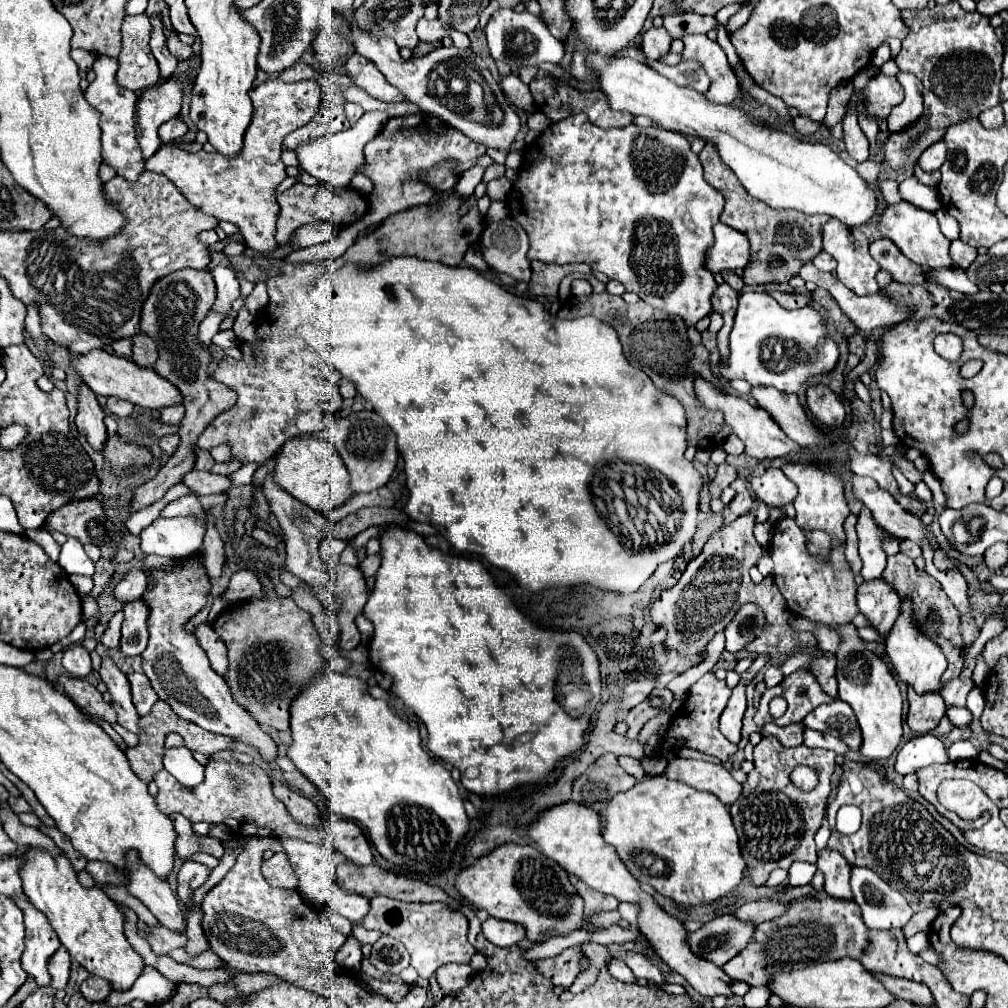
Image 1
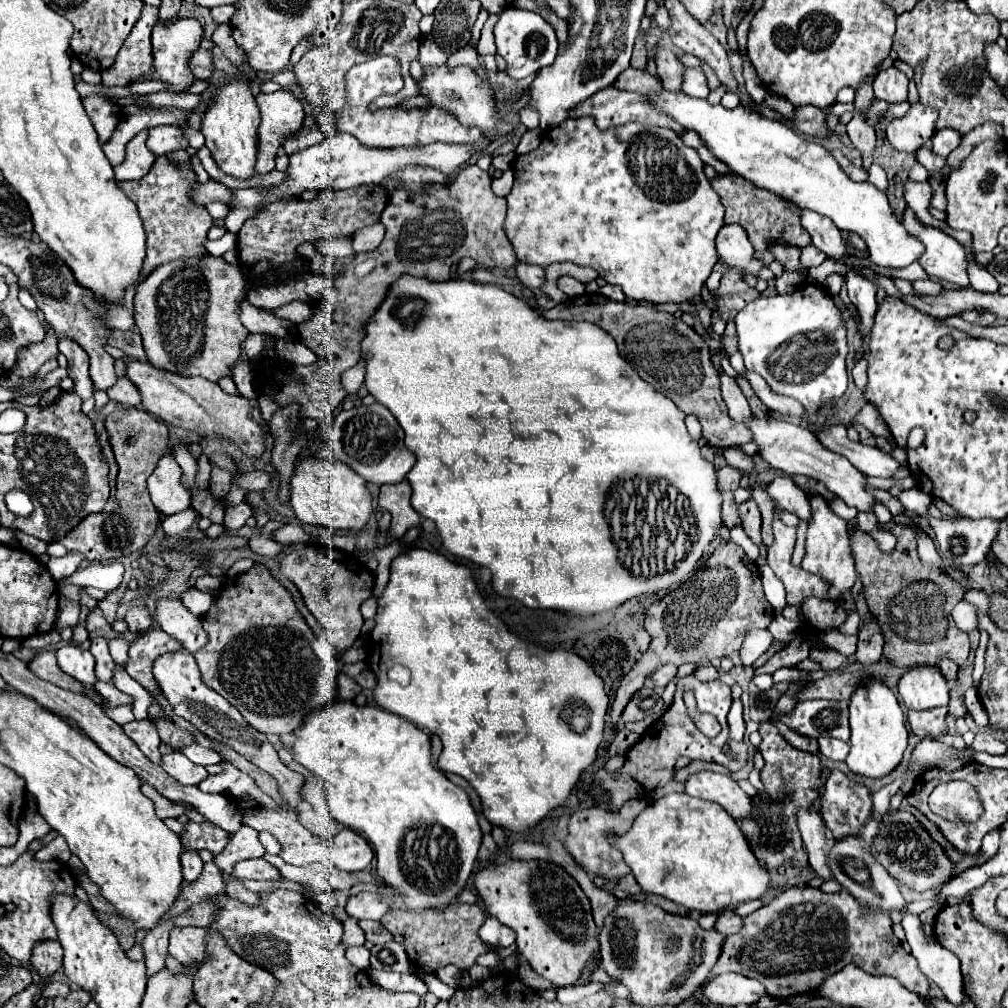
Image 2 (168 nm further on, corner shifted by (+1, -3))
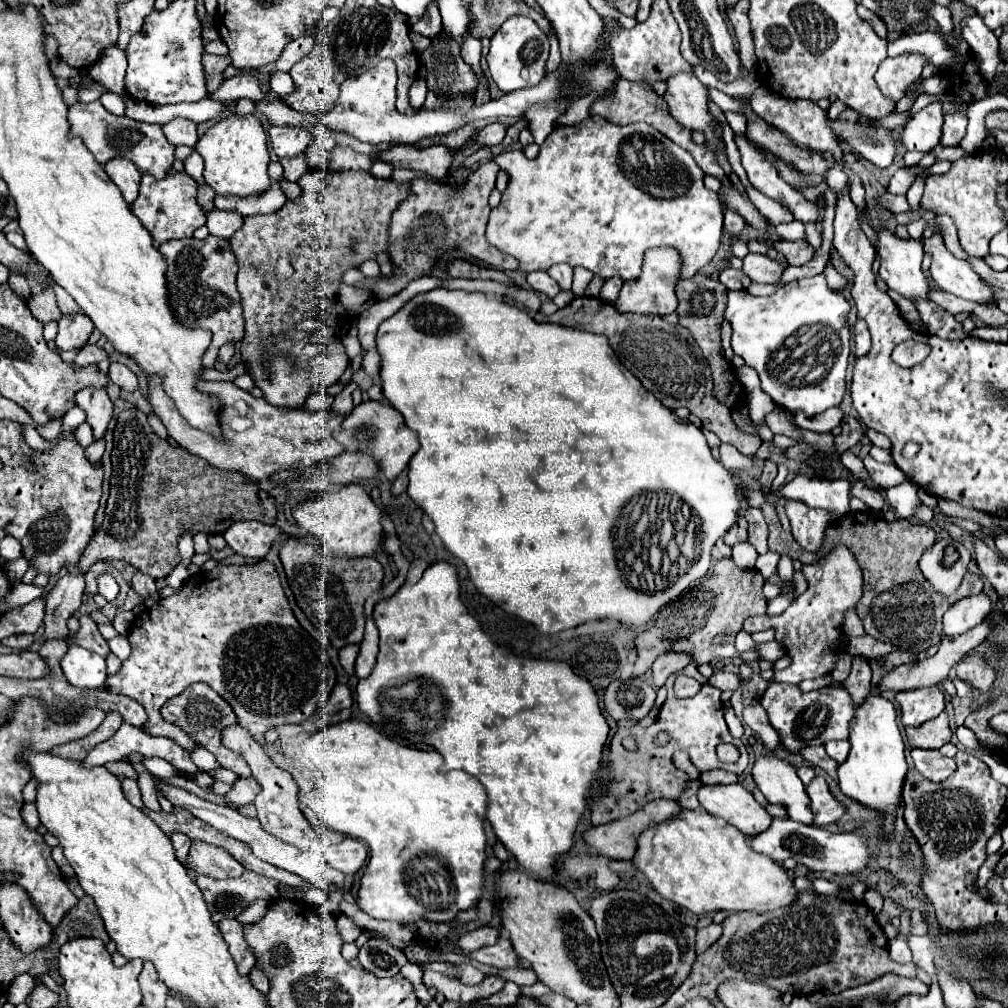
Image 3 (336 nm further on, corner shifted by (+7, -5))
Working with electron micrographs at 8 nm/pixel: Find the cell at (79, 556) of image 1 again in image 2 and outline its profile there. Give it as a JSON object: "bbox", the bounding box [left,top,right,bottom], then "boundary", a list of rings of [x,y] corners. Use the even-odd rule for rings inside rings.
{"bbox":[65,562,123,594],"boundary":[[[111,562],[111,564],[87,564],[83,568],[77,568],[75,574],[65,578],[65,584],[73,586],[93,586],[103,590],[105,594],[113,592],[119,588],[123,580],[123,564],[121,562]]]}

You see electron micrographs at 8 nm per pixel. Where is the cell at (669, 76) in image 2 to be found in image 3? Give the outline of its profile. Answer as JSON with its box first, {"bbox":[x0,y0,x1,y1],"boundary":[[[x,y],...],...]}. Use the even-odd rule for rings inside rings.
{"bbox":[663,72,715,152],"boundary":[[[691,72],[671,74],[667,80],[663,100],[669,106],[671,116],[689,130],[701,130],[707,136],[707,148],[715,152],[713,140],[713,116],[707,110],[707,90]]]}

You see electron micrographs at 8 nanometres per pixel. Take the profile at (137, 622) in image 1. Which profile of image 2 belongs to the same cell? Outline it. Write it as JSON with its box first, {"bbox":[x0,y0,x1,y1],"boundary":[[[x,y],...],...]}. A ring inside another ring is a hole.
{"bbox":[125,606,151,634],"boundary":[[[133,606],[127,616],[125,616],[125,622],[129,624],[129,630],[135,632],[135,634],[141,634],[145,630],[151,628],[151,614],[145,606]]]}

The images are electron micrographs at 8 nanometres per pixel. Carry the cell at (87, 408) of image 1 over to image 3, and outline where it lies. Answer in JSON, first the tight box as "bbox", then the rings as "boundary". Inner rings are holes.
{"bbox":[55,314,93,352],"boundary":[[[73,314],[73,316],[63,316],[59,320],[59,332],[55,338],[55,344],[59,346],[59,350],[69,352],[69,350],[81,350],[91,332],[93,332],[93,324],[85,314]]]}

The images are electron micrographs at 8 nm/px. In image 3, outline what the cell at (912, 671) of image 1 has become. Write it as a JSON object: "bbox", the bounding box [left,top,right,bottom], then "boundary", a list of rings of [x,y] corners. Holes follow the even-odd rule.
{"bbox":[895,686,945,726],"boundary":[[[939,686],[897,692],[895,700],[901,706],[903,726],[919,726],[919,724],[935,718],[945,708],[943,698],[945,696]]]}

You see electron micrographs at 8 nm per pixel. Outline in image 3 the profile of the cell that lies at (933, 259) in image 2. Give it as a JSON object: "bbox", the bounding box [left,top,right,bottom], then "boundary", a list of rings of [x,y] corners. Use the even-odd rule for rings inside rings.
{"bbox":[923,232,995,304],"boundary":[[[939,232],[933,234],[931,238],[925,238],[923,244],[925,244],[925,252],[931,256],[929,274],[937,284],[937,288],[977,304],[995,302],[991,286],[979,278],[979,274],[971,268],[969,262],[955,258],[947,250],[943,236]]]}

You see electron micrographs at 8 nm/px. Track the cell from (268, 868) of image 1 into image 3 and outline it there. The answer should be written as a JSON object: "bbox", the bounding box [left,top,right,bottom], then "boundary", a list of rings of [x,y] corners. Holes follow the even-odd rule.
{"bbox":[189,842,245,878],"boundary":[[[193,842],[189,852],[189,868],[197,874],[211,878],[239,878],[245,866],[231,858],[223,848],[215,848],[205,842]]]}

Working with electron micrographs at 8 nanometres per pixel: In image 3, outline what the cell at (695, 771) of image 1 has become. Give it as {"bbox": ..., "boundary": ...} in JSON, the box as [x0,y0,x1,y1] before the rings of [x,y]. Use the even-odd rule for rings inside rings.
{"bbox":[697,784,773,836],"boundary":[[[703,784],[697,792],[697,798],[709,814],[727,820],[745,836],[763,832],[773,820],[741,784]]]}

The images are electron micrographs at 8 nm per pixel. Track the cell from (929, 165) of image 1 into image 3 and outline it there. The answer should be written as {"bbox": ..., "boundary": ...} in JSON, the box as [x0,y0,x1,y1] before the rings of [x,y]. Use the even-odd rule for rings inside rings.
{"bbox":[941,114,967,146],"boundary":[[[947,114],[943,122],[943,134],[941,134],[941,146],[959,146],[961,138],[965,136],[967,128],[967,118],[959,114]]]}

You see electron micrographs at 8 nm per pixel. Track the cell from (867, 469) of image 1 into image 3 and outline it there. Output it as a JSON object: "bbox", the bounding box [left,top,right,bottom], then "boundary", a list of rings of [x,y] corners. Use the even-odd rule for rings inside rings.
{"bbox":[863,456,907,490],"boundary":[[[865,456],[863,464],[865,464],[869,476],[873,478],[873,482],[885,490],[907,480],[907,476],[903,476],[903,472],[899,472],[899,468],[895,464],[881,464],[881,462],[873,460],[871,456]]]}

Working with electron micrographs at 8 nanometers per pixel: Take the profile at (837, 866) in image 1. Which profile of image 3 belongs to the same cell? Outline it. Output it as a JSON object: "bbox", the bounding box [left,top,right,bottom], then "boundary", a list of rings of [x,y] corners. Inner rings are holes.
{"bbox":[753,754,813,824],"boundary":[[[773,754],[757,758],[753,766],[753,780],[771,804],[779,804],[787,810],[791,820],[813,824],[809,796],[789,760]]]}

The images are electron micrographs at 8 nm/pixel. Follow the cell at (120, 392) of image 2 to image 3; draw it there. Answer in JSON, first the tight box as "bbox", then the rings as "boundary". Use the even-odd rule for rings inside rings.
{"bbox":[109,362,139,392],"boundary":[[[113,362],[109,366],[109,378],[113,384],[117,384],[121,390],[125,392],[135,392],[139,390],[139,380],[135,376],[135,372],[131,372],[125,364],[119,364],[119,362]]]}

